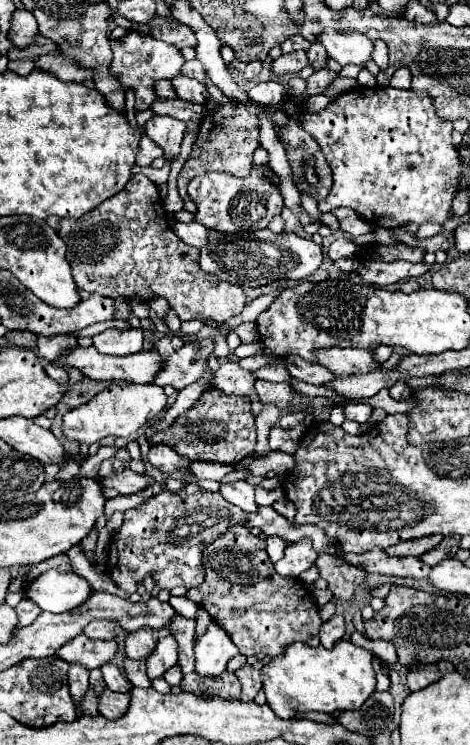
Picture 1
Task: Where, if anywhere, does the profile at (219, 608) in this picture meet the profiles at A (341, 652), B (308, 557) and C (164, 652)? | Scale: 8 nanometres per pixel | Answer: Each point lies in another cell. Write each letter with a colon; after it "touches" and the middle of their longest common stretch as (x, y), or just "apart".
A: touches (295, 642)
B: touches (282, 576)
C: apart

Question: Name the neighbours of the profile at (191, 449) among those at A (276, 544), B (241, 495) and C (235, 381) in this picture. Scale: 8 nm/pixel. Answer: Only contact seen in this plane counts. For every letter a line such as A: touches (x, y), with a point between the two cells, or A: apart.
A: apart
B: apart
C: touches (237, 395)

